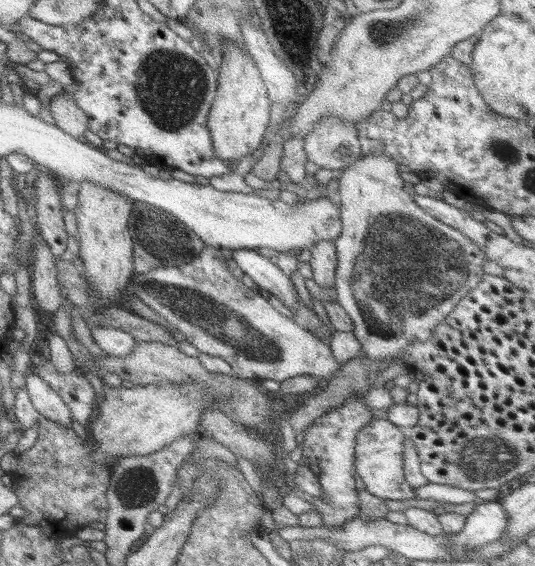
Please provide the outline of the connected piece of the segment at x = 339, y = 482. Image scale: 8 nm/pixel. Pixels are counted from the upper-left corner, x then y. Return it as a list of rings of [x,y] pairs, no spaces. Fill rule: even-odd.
[[[363,394],[351,396],[346,402],[314,419],[298,438],[298,451],[302,454],[301,462],[316,476],[323,490],[321,500],[311,500],[301,491],[293,489],[281,497],[286,510],[295,515],[306,512],[309,508],[318,511],[324,527],[337,527],[358,515],[358,499],[354,485],[353,456],[356,433],[371,418],[372,412],[363,403]]]

